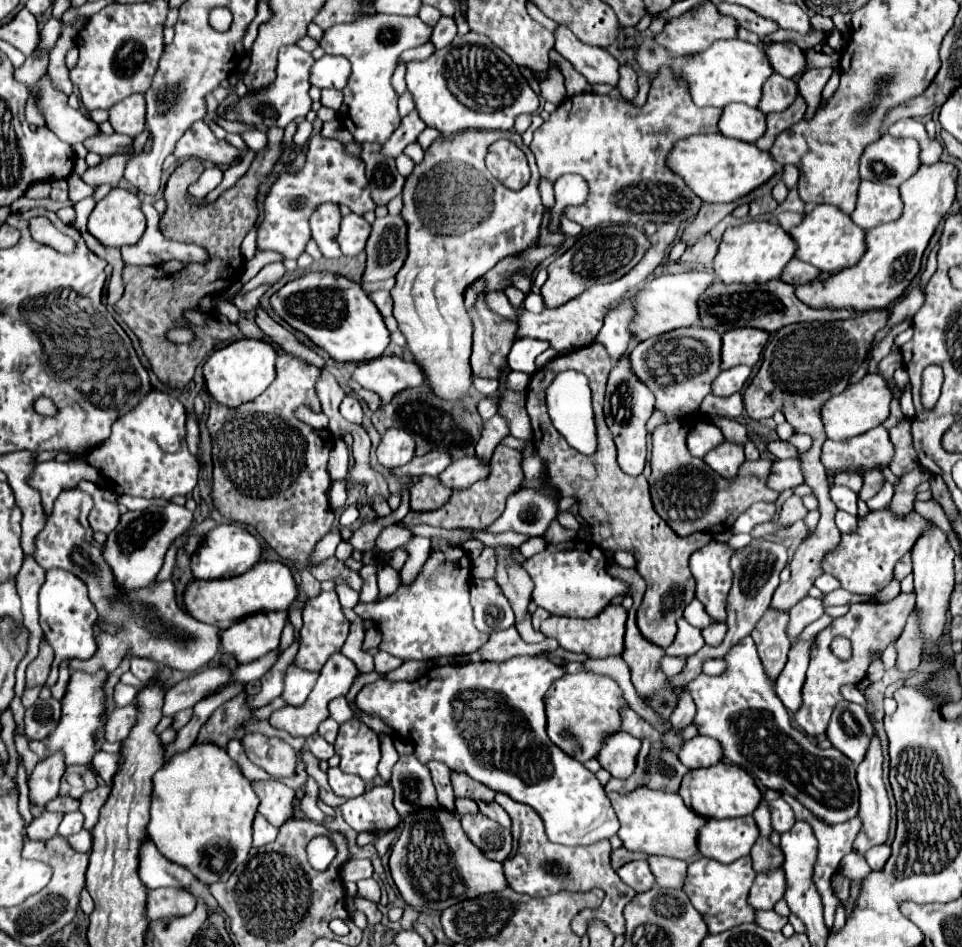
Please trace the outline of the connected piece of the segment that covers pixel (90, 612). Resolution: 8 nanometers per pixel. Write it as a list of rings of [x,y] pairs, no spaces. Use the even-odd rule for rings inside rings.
[[[50,569],[46,573],[46,581],[40,589],[40,627],[54,649],[54,662],[46,681],[47,687],[52,687],[58,678],[58,665],[62,659],[90,659],[96,653],[94,641],[94,623],[98,621],[98,613],[88,599],[88,591],[82,579],[64,571]]]

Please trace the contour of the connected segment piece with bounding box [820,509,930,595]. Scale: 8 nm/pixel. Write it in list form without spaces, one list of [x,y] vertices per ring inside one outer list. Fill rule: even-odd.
[[[888,509],[870,511],[864,519],[858,519],[858,529],[848,535],[842,535],[840,547],[836,547],[836,551],[830,551],[824,557],[824,563],[820,563],[822,573],[836,577],[840,581],[840,587],[850,593],[878,593],[894,579],[894,565],[904,553],[912,549],[912,543],[916,543],[928,523],[928,519],[914,511],[912,515],[904,515],[904,519],[896,519],[896,515],[892,515],[892,511]]]

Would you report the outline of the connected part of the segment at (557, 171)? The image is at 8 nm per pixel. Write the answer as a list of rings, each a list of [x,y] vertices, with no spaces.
[[[662,67],[656,77],[652,79],[652,87],[650,87],[650,93],[648,93],[648,101],[638,107],[634,105],[632,101],[628,99],[612,99],[610,95],[596,95],[596,93],[582,93],[582,95],[572,95],[572,97],[566,97],[562,101],[562,105],[550,115],[548,121],[544,121],[544,125],[540,129],[534,131],[534,141],[530,145],[534,157],[536,157],[536,163],[538,163],[538,169],[540,169],[540,175],[550,179],[550,181],[556,181],[560,175],[564,173],[578,173],[582,175],[588,185],[590,185],[590,195],[588,195],[588,201],[580,207],[568,207],[566,209],[566,215],[576,221],[578,225],[582,227],[596,227],[600,223],[618,223],[618,225],[642,225],[646,221],[652,221],[652,223],[682,223],[682,221],[690,221],[696,217],[696,211],[700,211],[702,207],[702,199],[698,199],[698,195],[692,193],[692,189],[684,183],[684,179],[680,179],[680,175],[672,173],[666,165],[666,157],[668,153],[672,151],[674,143],[680,141],[680,139],[686,139],[690,135],[700,135],[700,133],[718,133],[718,121],[720,121],[720,109],[716,107],[696,107],[688,95],[688,83],[684,83],[684,79],[676,77],[672,71],[668,71],[668,67]]]

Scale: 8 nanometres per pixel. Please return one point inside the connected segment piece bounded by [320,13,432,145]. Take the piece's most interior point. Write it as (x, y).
(372, 45)

